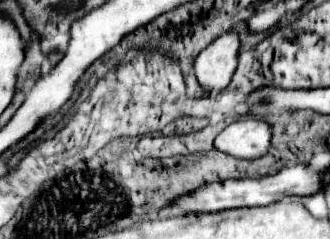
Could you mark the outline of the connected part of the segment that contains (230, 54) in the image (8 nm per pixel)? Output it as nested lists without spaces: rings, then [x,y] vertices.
[[[227,31],[207,45],[195,59],[195,77],[207,91],[221,91],[229,85],[239,55],[239,33]]]

